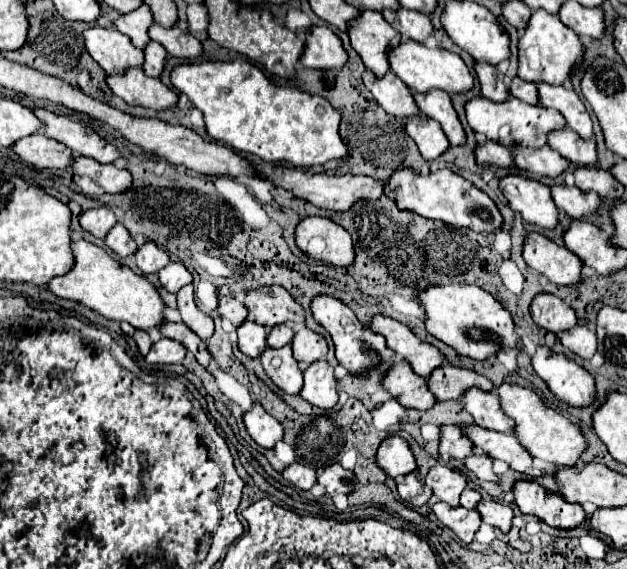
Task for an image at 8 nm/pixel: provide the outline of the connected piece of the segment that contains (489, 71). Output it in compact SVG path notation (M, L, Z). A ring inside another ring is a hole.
M477 62L475 72L481 82L481 94L485 98L489 98L493 102L505 102L509 98L509 88L503 82L503 74L495 66Z

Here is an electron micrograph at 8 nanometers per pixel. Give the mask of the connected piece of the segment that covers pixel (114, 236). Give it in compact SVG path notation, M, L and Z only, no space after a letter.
M115 224L115 226L111 228L111 232L109 232L107 238L105 238L105 244L107 244L117 256L121 256L121 258L131 256L131 254L137 252L137 244L135 244L135 240L131 238L131 234L127 232L127 228L125 228L123 224Z

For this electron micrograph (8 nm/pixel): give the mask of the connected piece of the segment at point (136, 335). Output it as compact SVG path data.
M121 322L121 330L123 330L125 334L129 334L129 336L137 342L137 348L139 348L139 352L141 352L143 356L149 352L149 348L151 348L151 338L149 338L147 332L143 332L143 330L139 330L139 328L133 328L133 326L127 324L127 322Z

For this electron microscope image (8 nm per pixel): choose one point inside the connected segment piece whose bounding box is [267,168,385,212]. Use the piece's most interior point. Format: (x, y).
(332, 191)

